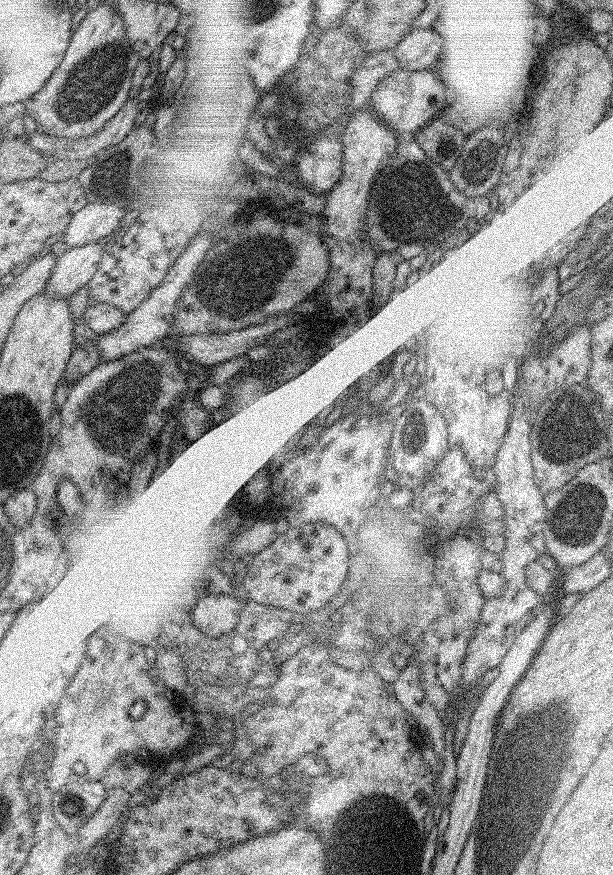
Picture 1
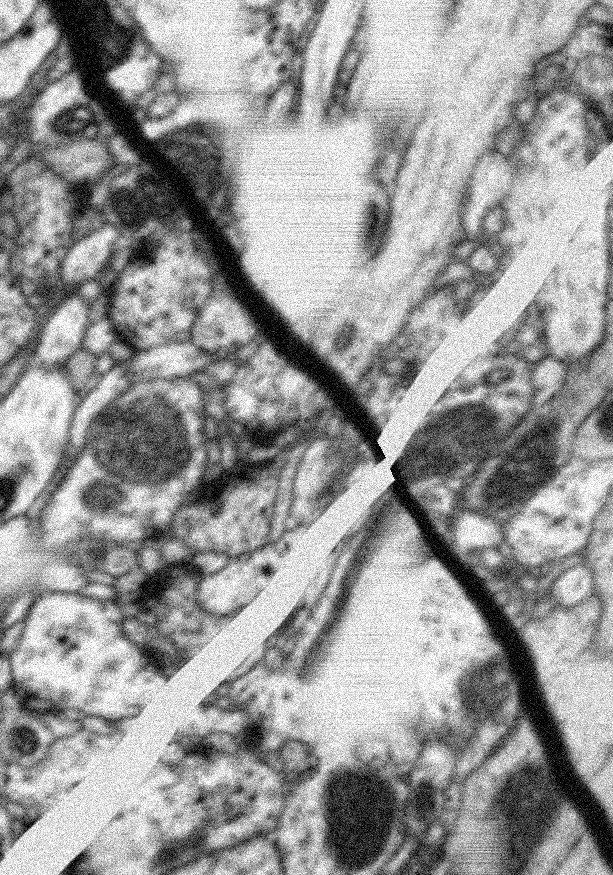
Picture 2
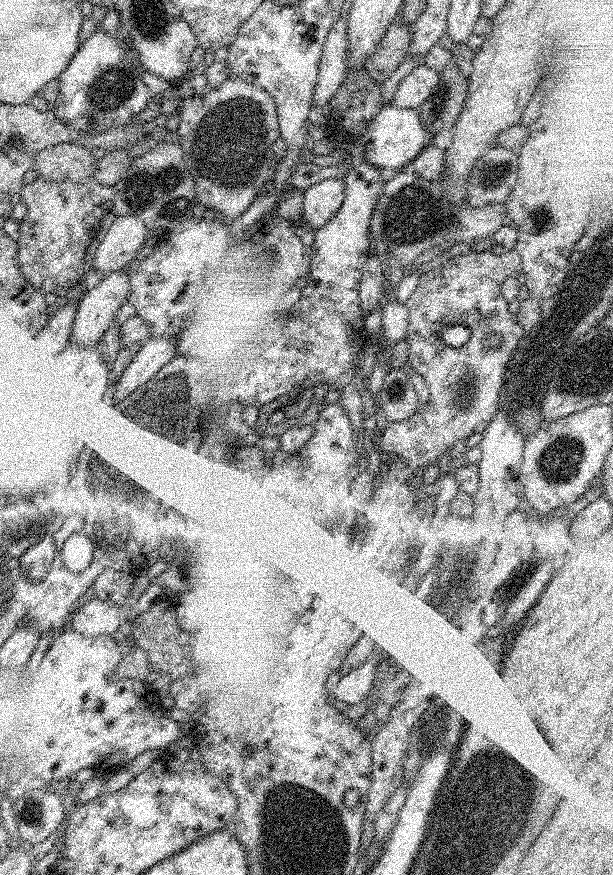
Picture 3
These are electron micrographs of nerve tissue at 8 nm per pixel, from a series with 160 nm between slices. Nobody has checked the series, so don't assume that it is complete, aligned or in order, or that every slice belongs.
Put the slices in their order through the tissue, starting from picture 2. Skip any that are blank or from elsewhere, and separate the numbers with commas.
2, 3, 1

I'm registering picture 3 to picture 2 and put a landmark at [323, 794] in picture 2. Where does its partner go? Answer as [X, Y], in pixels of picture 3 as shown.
[274, 820]

